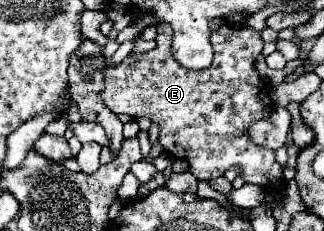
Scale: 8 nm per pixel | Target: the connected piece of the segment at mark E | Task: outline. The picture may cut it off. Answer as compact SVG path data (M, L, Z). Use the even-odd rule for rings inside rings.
M221 17L221 25L213 29L211 43L215 49L215 59L211 67L203 71L191 71L181 67L173 53L172 29L169 24L161 22L157 26L157 47L141 53L137 57L127 57L121 65L107 65L105 67L105 91L103 91L103 101L113 113L127 113L131 117L149 117L151 121L157 121L161 127L159 143L165 147L165 151L175 157L175 159L185 159L191 167L191 173L197 179L205 179L205 175L223 175L229 167L239 165L241 177L247 183L263 185L265 189L281 187L283 181L283 167L275 161L275 151L259 147L251 141L249 137L249 125L267 119L271 115L271 99L269 99L269 83L259 79L259 73L255 69L255 59L259 57L263 49L263 39L261 33L251 29L251 27L233 27Z

